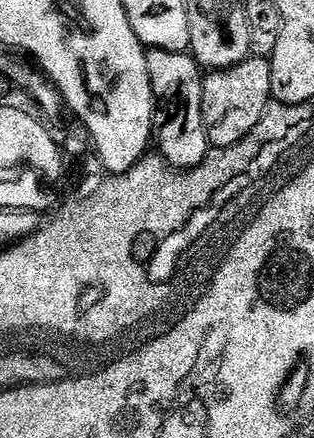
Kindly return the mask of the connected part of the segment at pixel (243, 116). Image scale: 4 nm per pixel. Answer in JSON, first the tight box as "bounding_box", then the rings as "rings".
{"bounding_box":[202,58,271,149],"rings":[[[249,58],[235,67],[215,70],[205,76],[202,84],[202,124],[206,126],[209,146],[214,149],[229,148],[240,142],[260,121],[265,105],[271,101],[270,64],[266,59]]]}

